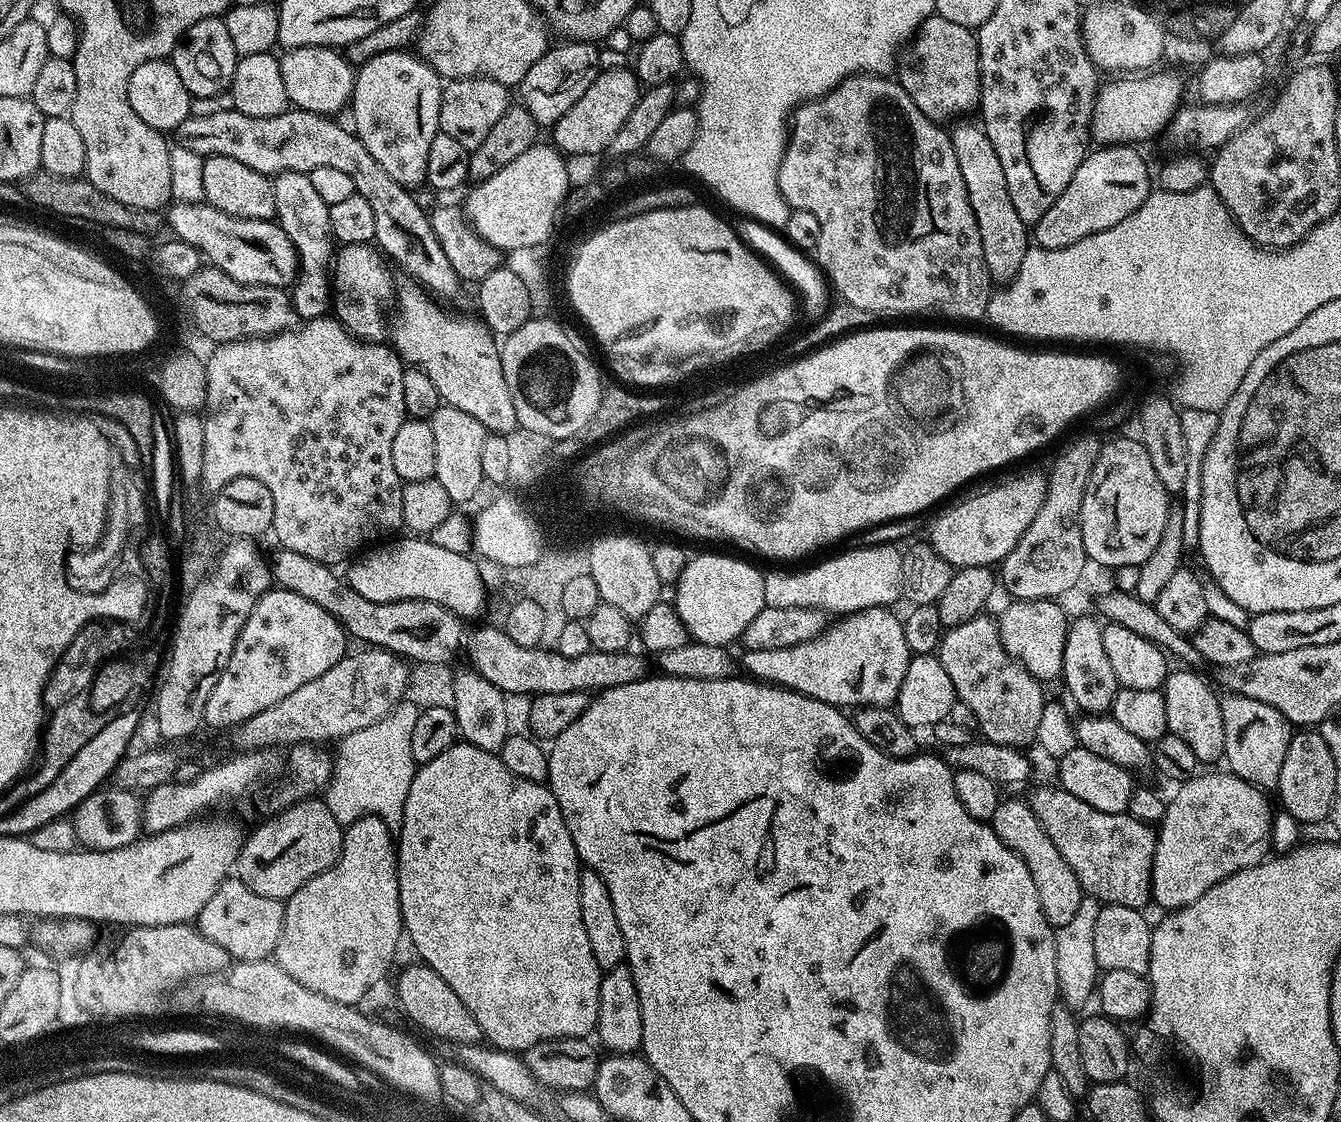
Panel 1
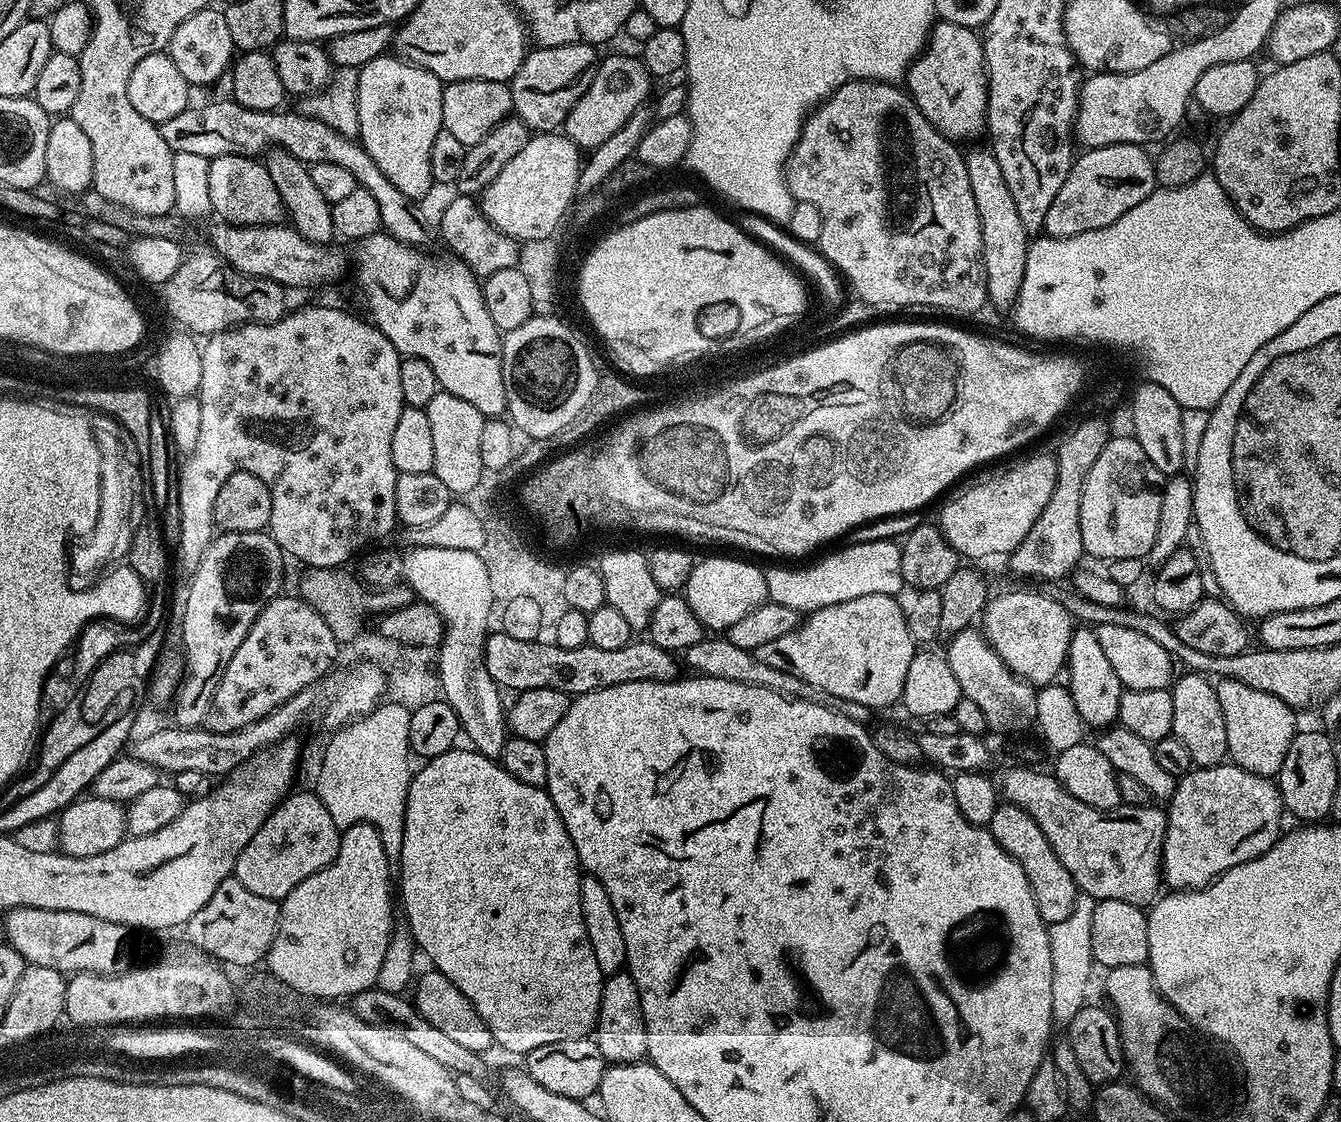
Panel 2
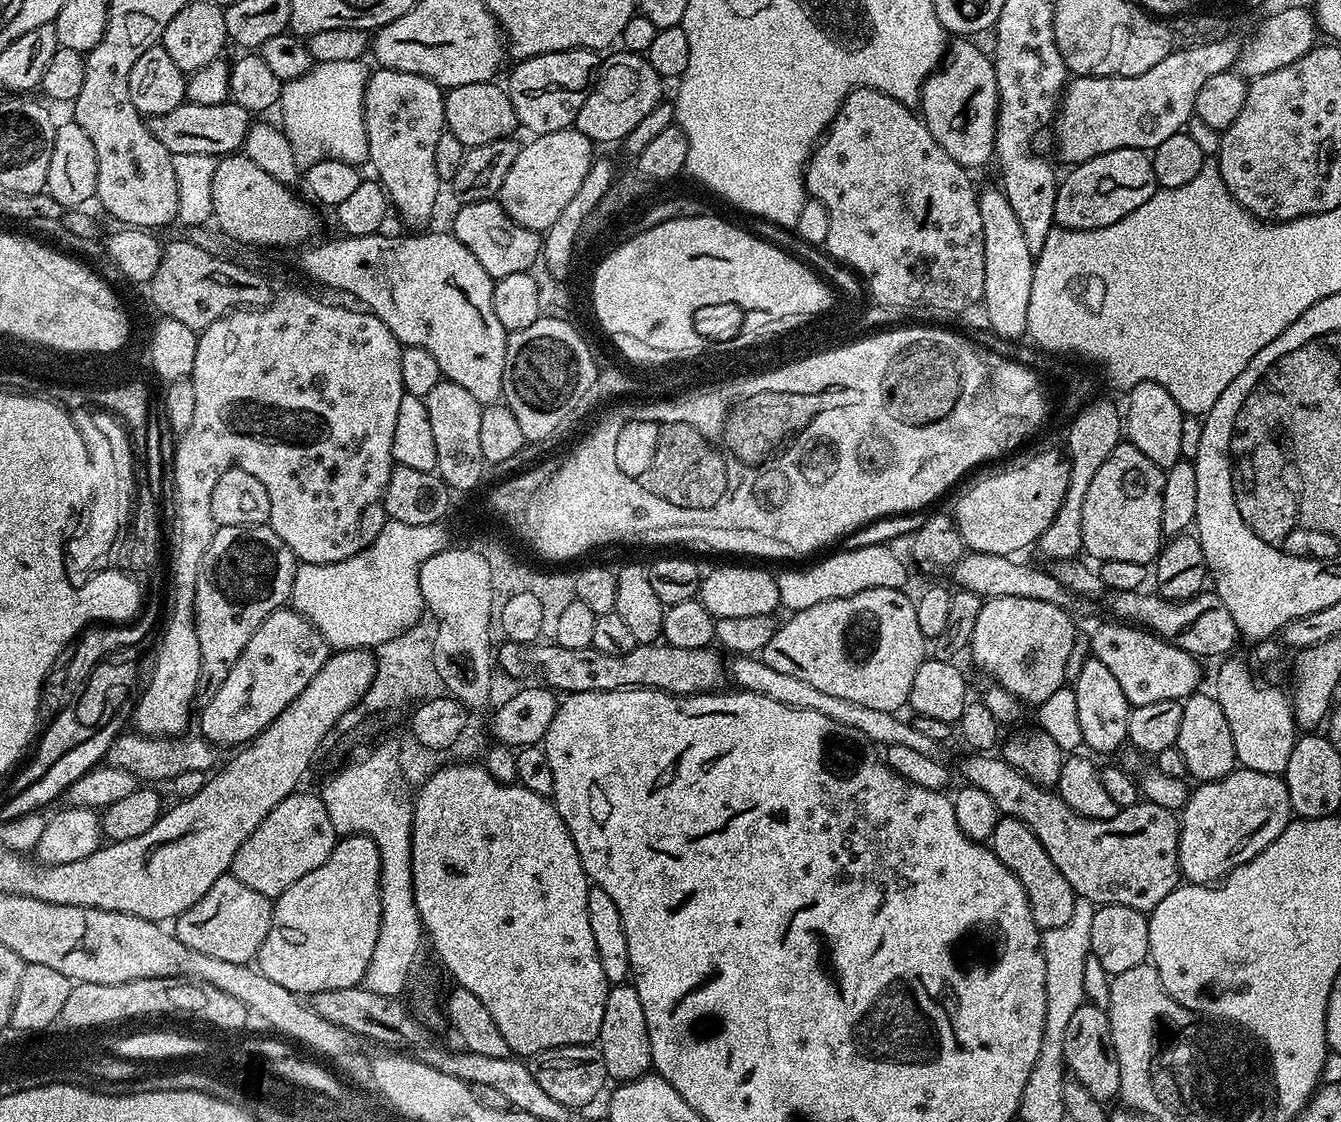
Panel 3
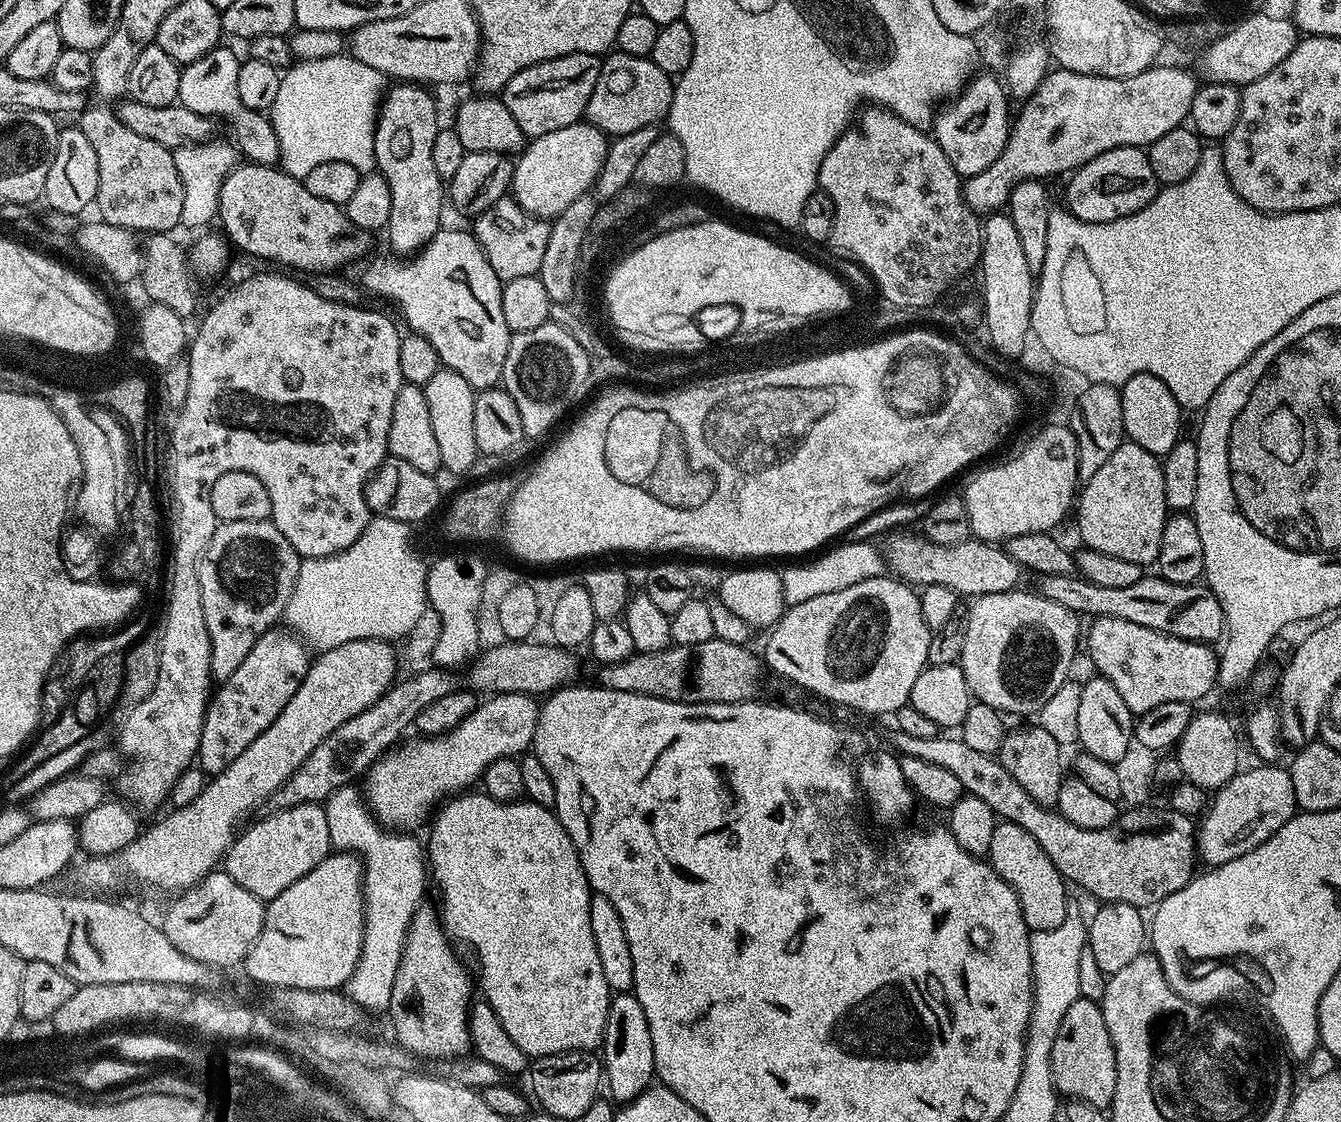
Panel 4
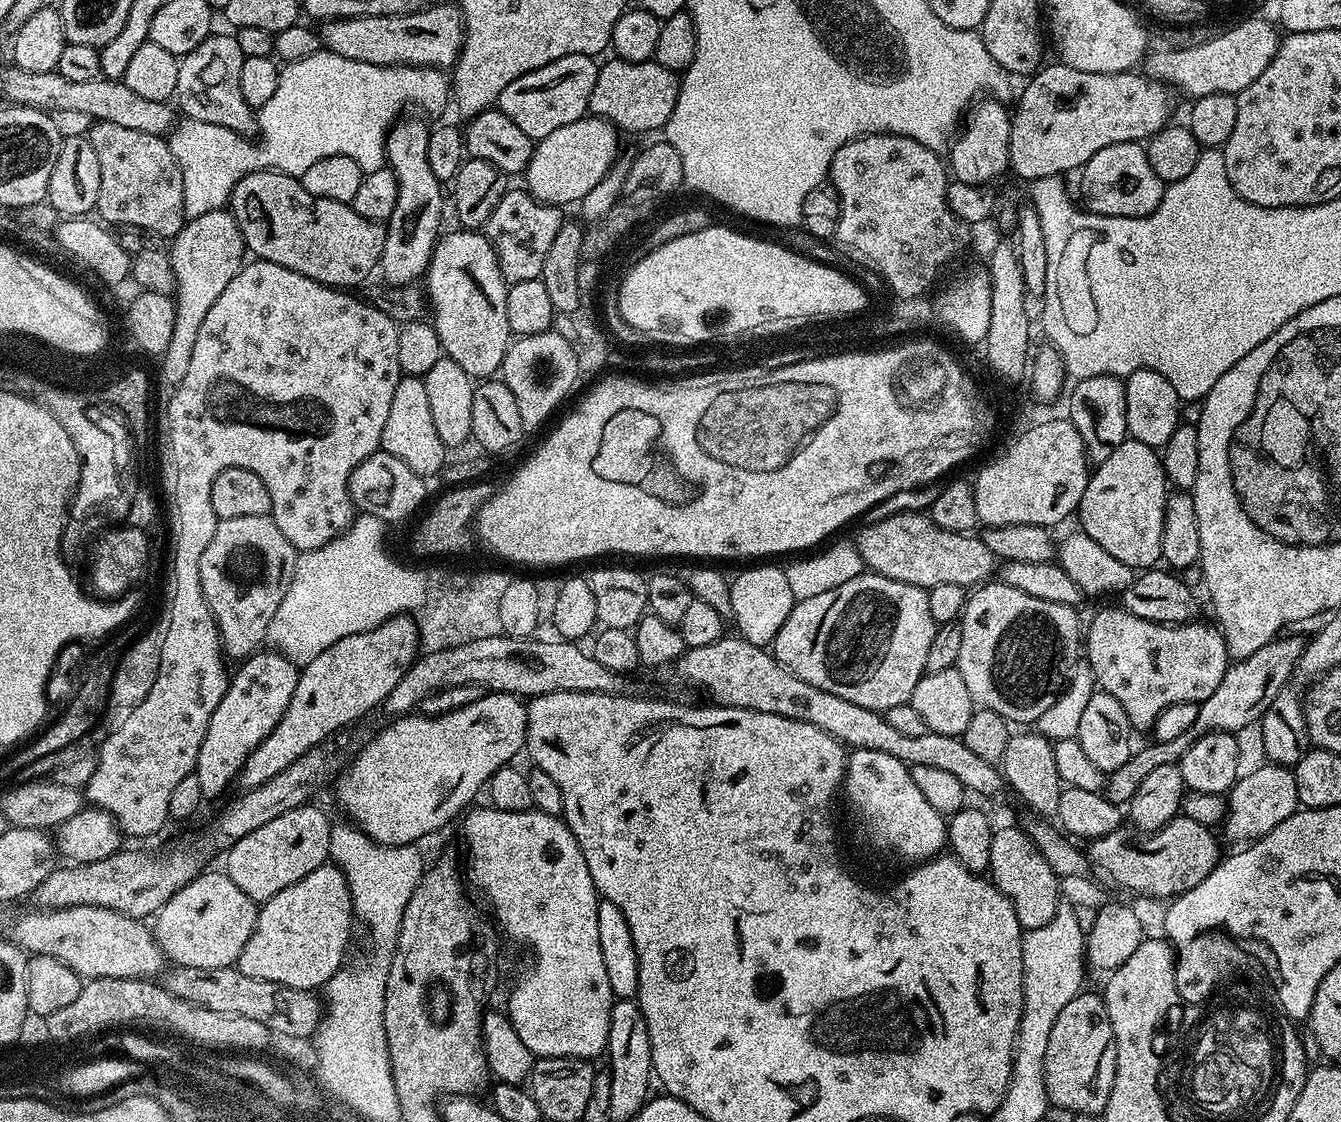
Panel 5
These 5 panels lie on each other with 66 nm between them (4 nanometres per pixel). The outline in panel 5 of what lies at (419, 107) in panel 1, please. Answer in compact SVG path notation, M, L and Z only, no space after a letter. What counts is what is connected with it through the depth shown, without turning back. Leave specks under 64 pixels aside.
M397 119L384 138L384 155L400 183L398 206L386 222L384 249L379 267L384 268L383 279L389 285L415 285L428 271L436 241L441 239L440 219L444 216L444 196L440 193L442 181L434 178L430 158L426 158L429 125L420 120Z

